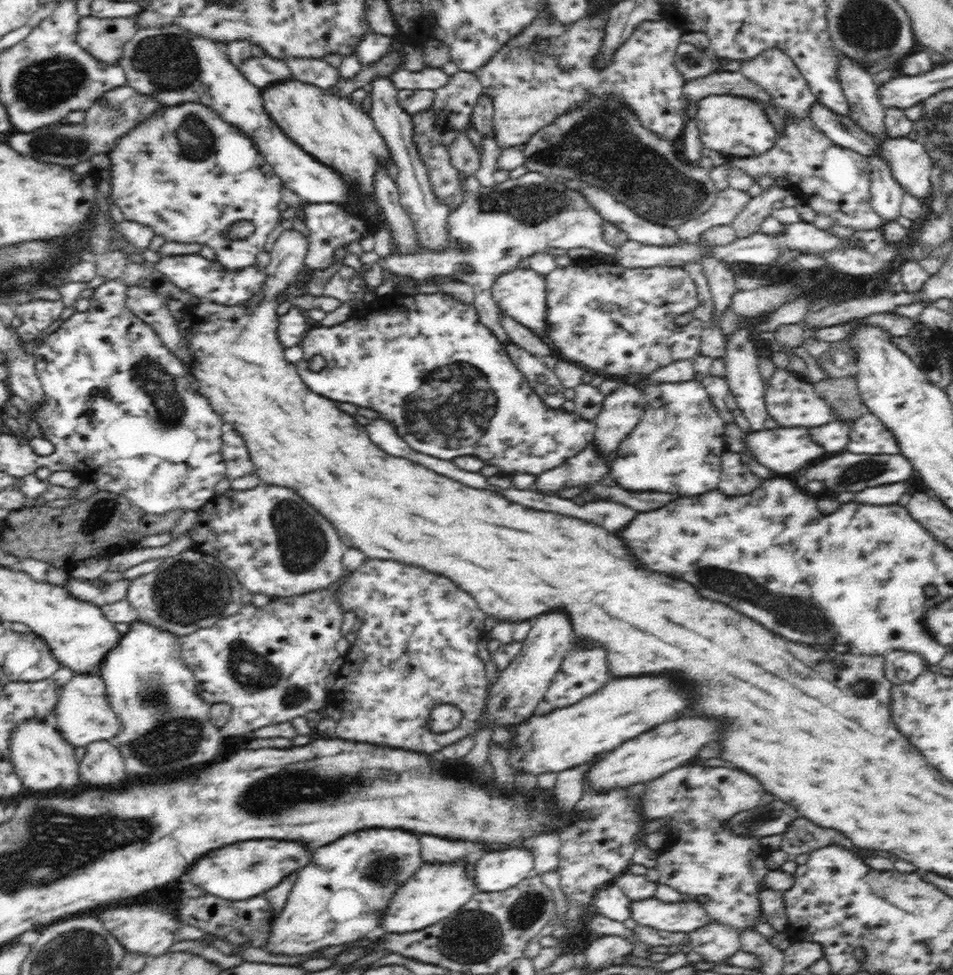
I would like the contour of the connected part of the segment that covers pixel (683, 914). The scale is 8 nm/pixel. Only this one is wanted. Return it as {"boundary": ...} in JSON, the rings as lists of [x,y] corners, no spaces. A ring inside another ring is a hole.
{"boundary":[[[656,897],[633,900],[629,904],[631,918],[638,925],[668,932],[688,934],[705,924],[710,917],[696,901],[663,902]]]}

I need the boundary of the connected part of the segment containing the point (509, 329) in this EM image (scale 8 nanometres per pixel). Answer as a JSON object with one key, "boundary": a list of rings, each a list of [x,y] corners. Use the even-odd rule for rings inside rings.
{"boundary":[[[500,313],[500,322],[509,336],[509,340],[516,343],[518,347],[539,357],[552,354],[552,348],[548,345],[549,341],[544,341],[540,335],[518,323],[516,319],[509,317],[505,313]]]}

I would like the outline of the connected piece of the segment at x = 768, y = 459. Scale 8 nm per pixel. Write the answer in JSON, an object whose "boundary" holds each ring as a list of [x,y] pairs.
{"boundary":[[[777,427],[769,430],[751,431],[746,436],[744,443],[745,456],[749,460],[752,460],[752,454],[754,454],[764,466],[768,466],[776,474],[796,472],[804,464],[808,464],[810,460],[814,460],[814,458],[818,458],[818,456],[822,456],[825,453],[824,447],[818,445],[816,441],[812,441],[810,428],[808,427]]]}

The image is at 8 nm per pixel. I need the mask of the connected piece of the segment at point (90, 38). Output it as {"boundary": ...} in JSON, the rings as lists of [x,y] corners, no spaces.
{"boundary":[[[84,16],[78,20],[77,42],[100,62],[118,65],[124,52],[124,44],[128,44],[136,32],[136,16],[126,18]]]}

